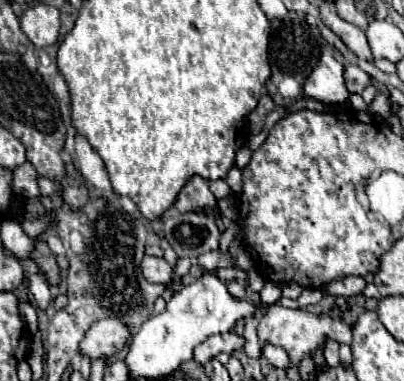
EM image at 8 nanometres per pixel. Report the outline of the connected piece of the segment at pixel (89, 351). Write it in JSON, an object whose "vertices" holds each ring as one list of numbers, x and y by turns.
{"vertices":[[103,318,91,326,89,334,85,334,81,342,81,354,89,356,91,360,101,356,109,358,125,348,129,338,131,328,127,322,123,322,121,318]]}

